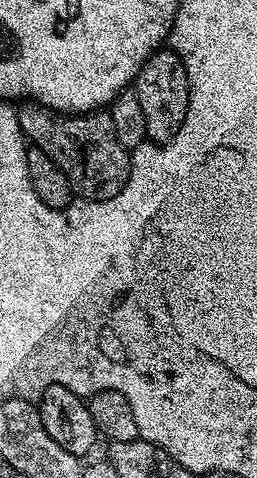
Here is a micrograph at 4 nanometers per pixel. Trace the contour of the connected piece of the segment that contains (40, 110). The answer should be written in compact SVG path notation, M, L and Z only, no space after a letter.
M24 103L19 106L18 116L20 130L35 148L46 151L54 163L58 163L58 171L70 179L70 187L77 198L85 201L109 201L124 185L130 181L130 153L118 143L118 135L114 135L114 119L111 112L95 113L58 113L47 105Z

